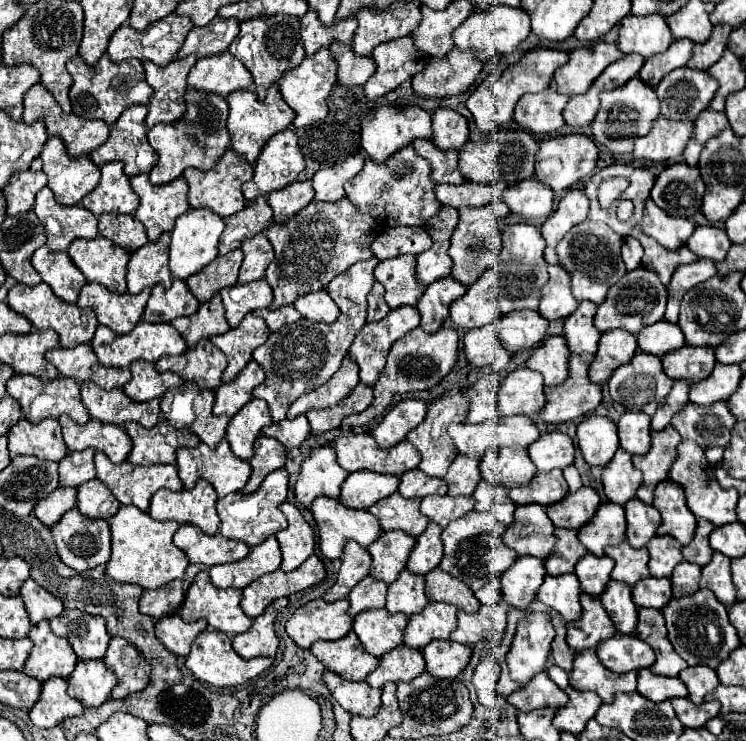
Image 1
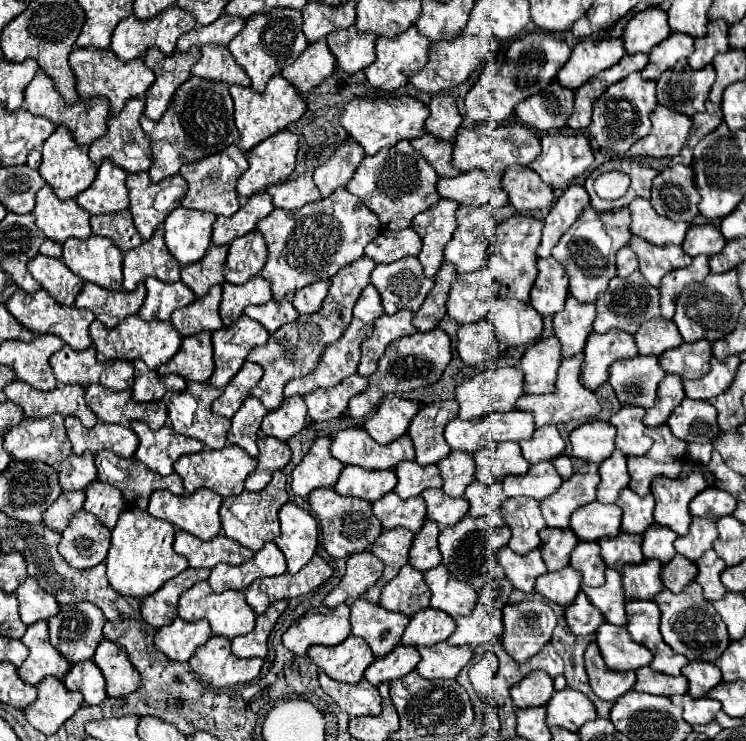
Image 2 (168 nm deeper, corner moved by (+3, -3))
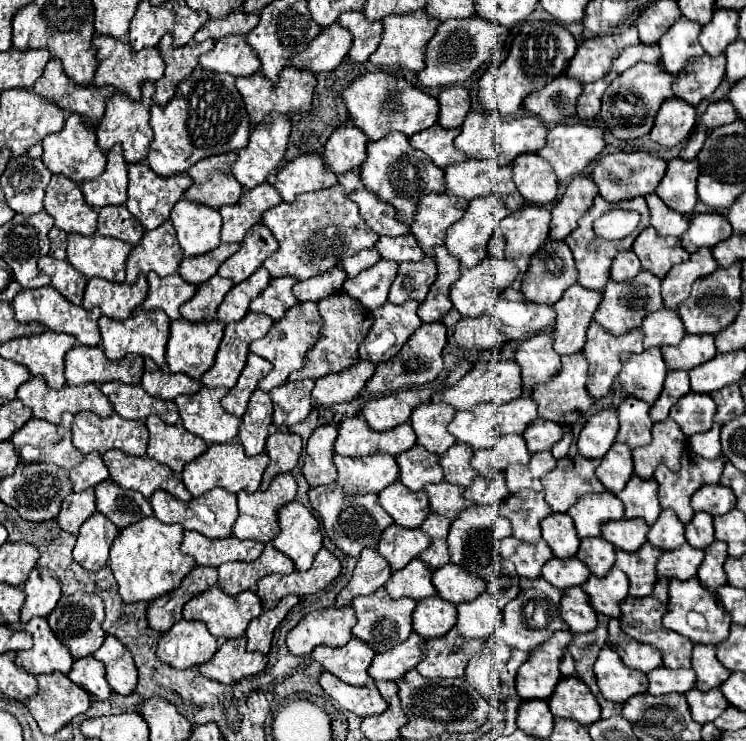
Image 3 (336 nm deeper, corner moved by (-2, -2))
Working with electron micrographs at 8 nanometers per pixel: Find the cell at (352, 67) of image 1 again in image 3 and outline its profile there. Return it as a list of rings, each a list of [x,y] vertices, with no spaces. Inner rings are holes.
[[[344,12],[340,16],[340,24],[344,28],[348,28],[354,36],[352,48],[348,58],[352,62],[366,62],[368,56],[378,48],[380,40],[382,40],[382,30],[384,24],[380,20],[370,20],[364,16],[364,12]]]

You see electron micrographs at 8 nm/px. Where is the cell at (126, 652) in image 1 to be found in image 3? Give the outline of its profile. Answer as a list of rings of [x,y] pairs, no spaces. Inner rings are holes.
[[[106,636],[104,644],[94,654],[106,666],[106,680],[118,694],[132,694],[138,684],[138,672],[134,660],[116,636]]]

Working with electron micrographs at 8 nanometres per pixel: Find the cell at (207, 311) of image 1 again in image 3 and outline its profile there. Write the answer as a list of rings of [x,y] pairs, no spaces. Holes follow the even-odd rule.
[[[212,276],[206,284],[198,286],[198,292],[194,294],[192,300],[188,300],[182,308],[180,314],[182,318],[190,320],[190,322],[204,322],[204,320],[214,320],[216,318],[216,310],[220,306],[220,302],[224,300],[226,292],[234,286],[232,280],[222,278],[222,276]]]

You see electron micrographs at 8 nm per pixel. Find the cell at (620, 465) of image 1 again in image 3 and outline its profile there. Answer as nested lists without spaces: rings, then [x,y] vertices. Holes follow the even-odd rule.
[[[614,442],[612,448],[604,454],[600,466],[596,468],[598,480],[606,486],[608,492],[618,494],[634,474],[632,450],[626,444]]]

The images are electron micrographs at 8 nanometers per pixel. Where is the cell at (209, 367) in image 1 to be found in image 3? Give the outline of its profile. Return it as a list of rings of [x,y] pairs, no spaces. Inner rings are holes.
[[[172,320],[170,322],[170,338],[168,338],[168,352],[166,362],[172,372],[184,372],[194,380],[200,380],[202,374],[214,364],[218,344],[224,334],[224,322],[210,320],[210,322],[188,322],[188,320]]]

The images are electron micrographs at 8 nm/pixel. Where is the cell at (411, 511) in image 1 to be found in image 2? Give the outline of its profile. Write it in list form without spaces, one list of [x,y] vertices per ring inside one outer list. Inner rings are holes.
[[[391,491],[373,503],[373,515],[381,521],[383,529],[405,527],[411,533],[417,533],[425,521],[425,505],[421,497],[403,501]]]

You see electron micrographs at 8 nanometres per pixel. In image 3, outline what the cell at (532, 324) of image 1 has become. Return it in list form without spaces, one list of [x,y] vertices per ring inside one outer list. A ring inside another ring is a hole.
[[[504,290],[492,306],[494,324],[506,334],[508,340],[524,340],[536,332],[554,326],[556,312],[546,304],[532,304],[524,300],[520,290]]]

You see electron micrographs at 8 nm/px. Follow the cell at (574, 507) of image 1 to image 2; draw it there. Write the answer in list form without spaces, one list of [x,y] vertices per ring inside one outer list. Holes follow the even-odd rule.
[[[589,463],[581,469],[575,469],[571,479],[563,481],[557,493],[541,501],[541,511],[547,521],[547,527],[557,527],[557,529],[569,527],[571,513],[577,507],[595,501],[597,485],[599,485],[597,465]]]

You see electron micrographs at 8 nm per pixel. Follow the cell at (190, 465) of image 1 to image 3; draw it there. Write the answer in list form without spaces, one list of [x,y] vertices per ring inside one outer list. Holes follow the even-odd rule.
[[[214,444],[210,446],[202,456],[198,456],[196,460],[188,462],[188,466],[184,466],[182,472],[182,482],[184,486],[192,492],[192,496],[202,496],[204,492],[212,490],[212,488],[224,488],[232,494],[238,494],[240,490],[246,492],[256,492],[262,480],[262,474],[268,466],[268,456],[262,452],[258,456],[246,456],[244,448],[240,448],[240,444]]]

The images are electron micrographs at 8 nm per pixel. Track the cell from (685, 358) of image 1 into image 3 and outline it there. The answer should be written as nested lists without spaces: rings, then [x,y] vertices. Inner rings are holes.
[[[692,336],[686,338],[676,346],[664,346],[662,358],[668,370],[692,370],[716,356],[714,336]]]

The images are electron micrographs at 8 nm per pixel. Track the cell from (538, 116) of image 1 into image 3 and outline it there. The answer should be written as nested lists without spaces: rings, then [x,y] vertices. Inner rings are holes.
[[[558,76],[556,80],[552,80],[552,84],[528,96],[528,100],[524,100],[524,106],[548,126],[552,126],[576,114],[576,98],[580,96],[580,92],[580,80],[572,80],[570,76]]]

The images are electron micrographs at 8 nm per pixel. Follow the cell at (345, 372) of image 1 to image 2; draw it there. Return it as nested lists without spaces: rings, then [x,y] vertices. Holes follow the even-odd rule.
[[[353,319],[351,325],[347,327],[347,331],[343,333],[343,337],[323,351],[321,363],[311,375],[289,381],[285,385],[285,397],[295,397],[295,395],[305,397],[307,393],[311,393],[315,389],[335,387],[335,385],[339,385],[339,381],[357,373],[359,345],[363,339],[367,339],[371,335],[371,331],[373,331],[373,325]]]

